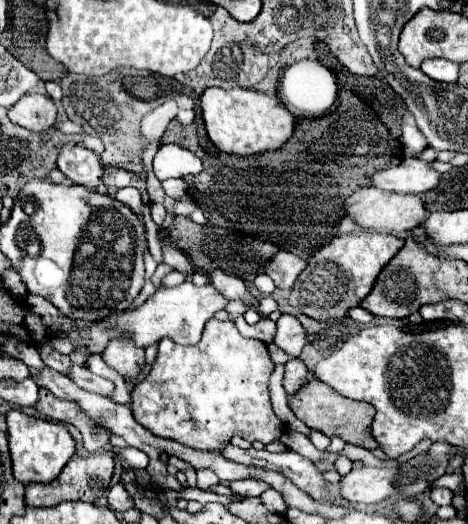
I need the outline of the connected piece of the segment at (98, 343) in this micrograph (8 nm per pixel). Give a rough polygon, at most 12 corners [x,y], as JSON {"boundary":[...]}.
{"boundary":[[213,283],[159,287],[139,309],[83,331],[91,353],[131,333],[141,347],[195,345],[229,299]]}

